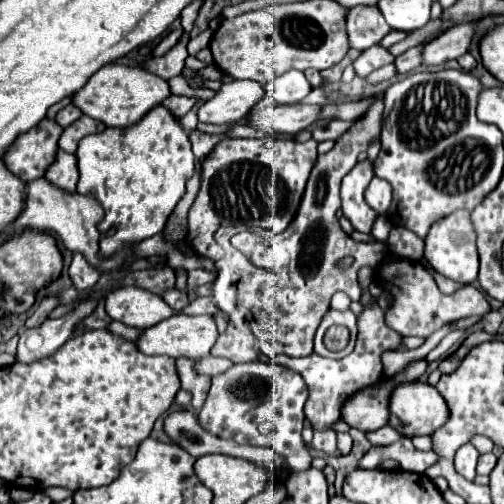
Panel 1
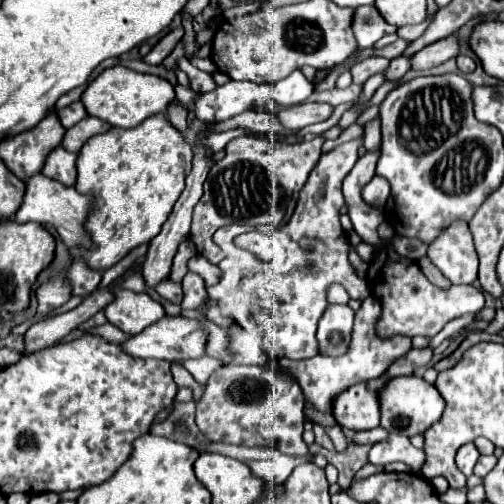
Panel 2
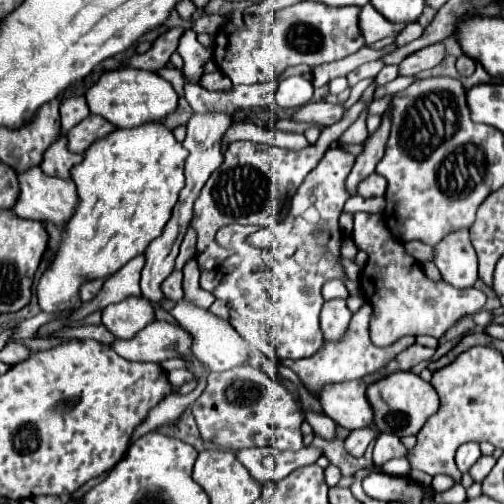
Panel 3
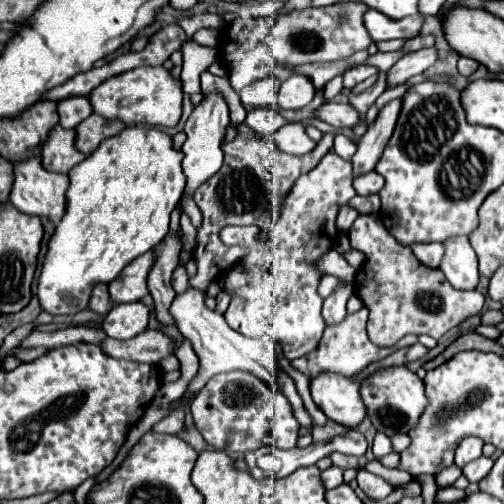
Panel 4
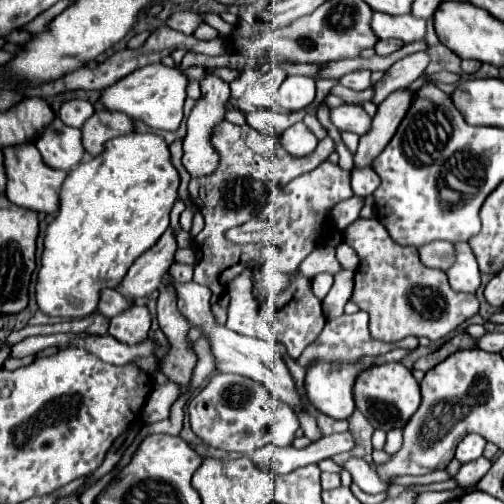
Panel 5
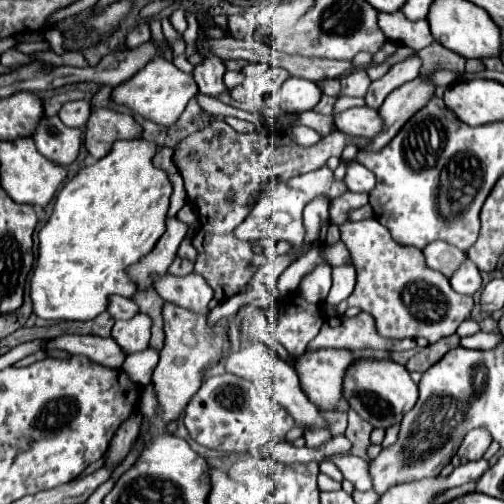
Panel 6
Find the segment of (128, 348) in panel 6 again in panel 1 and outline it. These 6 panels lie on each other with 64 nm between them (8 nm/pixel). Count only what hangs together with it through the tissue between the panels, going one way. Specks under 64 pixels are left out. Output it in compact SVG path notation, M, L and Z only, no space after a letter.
M124 286L112 290L106 296L106 312L112 320L120 320L136 328L150 328L160 320L176 314L158 294L140 286Z

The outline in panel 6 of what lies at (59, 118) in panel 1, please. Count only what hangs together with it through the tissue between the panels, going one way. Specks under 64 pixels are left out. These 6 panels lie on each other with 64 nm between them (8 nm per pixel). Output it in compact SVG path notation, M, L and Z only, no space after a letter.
M76 100L76 102L66 102L58 116L60 120L66 124L66 126L72 126L72 128L82 128L86 122L88 122L88 116L92 114L90 110L90 102L86 100Z

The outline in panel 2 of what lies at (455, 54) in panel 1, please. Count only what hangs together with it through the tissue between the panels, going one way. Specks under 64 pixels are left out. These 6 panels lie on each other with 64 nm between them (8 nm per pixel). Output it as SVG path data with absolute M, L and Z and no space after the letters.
M458 34L454 36L446 36L444 40L438 40L426 48L422 48L420 52L416 52L412 56L412 70L428 70L432 66L444 64L450 58L456 58L460 52L460 42L458 42Z

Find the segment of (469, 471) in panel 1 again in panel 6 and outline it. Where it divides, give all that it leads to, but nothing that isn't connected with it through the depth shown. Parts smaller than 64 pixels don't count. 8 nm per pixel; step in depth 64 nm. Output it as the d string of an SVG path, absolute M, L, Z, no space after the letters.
M472 430L464 436L460 448L458 448L458 456L466 458L466 460L480 460L484 456L484 452L488 450L492 438L486 430Z

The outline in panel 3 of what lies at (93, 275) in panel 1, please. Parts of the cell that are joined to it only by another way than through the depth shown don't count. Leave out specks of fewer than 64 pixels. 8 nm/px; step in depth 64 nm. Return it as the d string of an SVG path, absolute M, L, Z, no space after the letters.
M88 280L88 282L84 282L84 284L80 286L80 300L82 300L82 302L92 300L92 298L98 294L98 290L102 288L102 284L104 284L104 280Z

